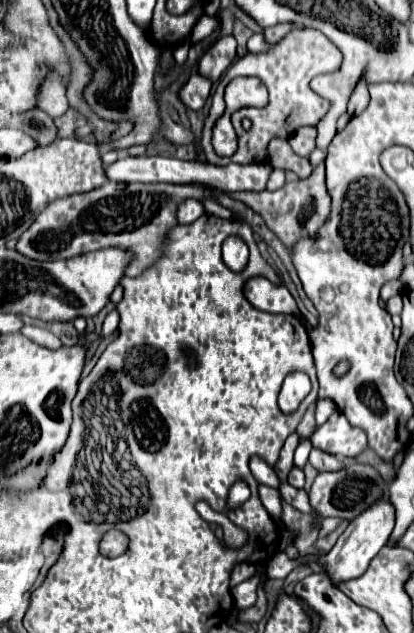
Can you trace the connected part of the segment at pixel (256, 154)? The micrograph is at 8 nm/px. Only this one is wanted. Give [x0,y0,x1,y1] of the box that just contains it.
[203,29,343,165]

